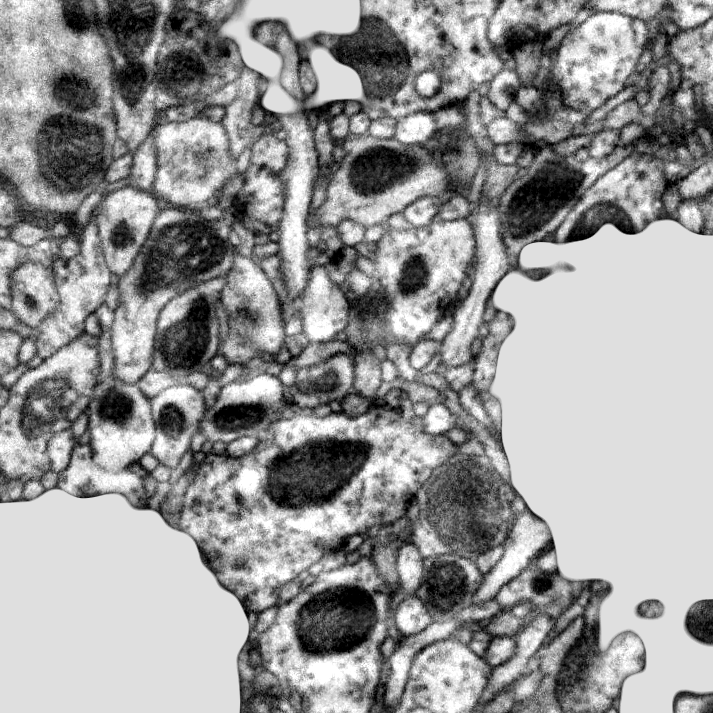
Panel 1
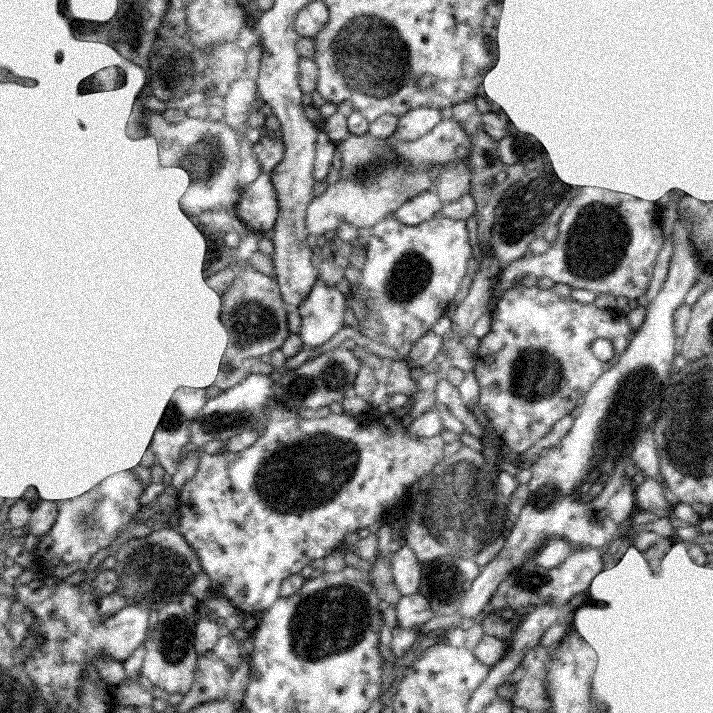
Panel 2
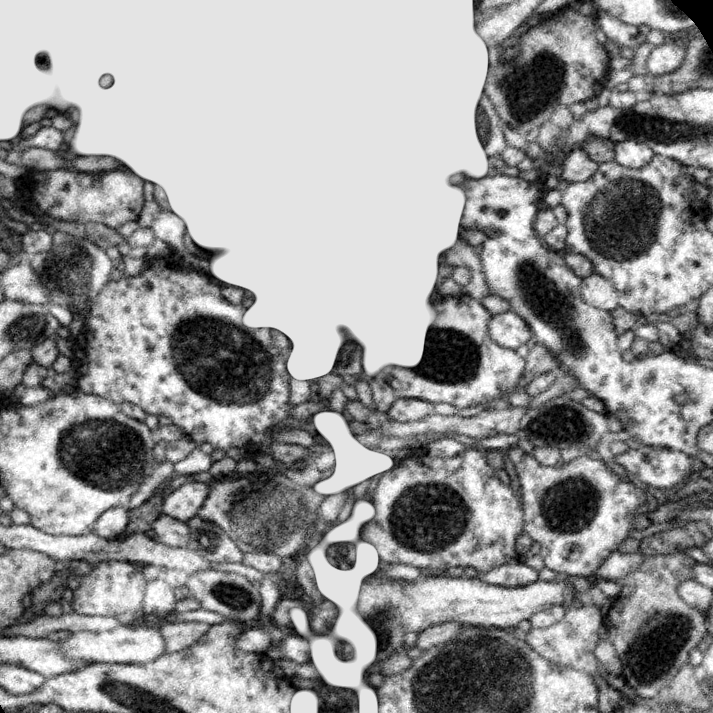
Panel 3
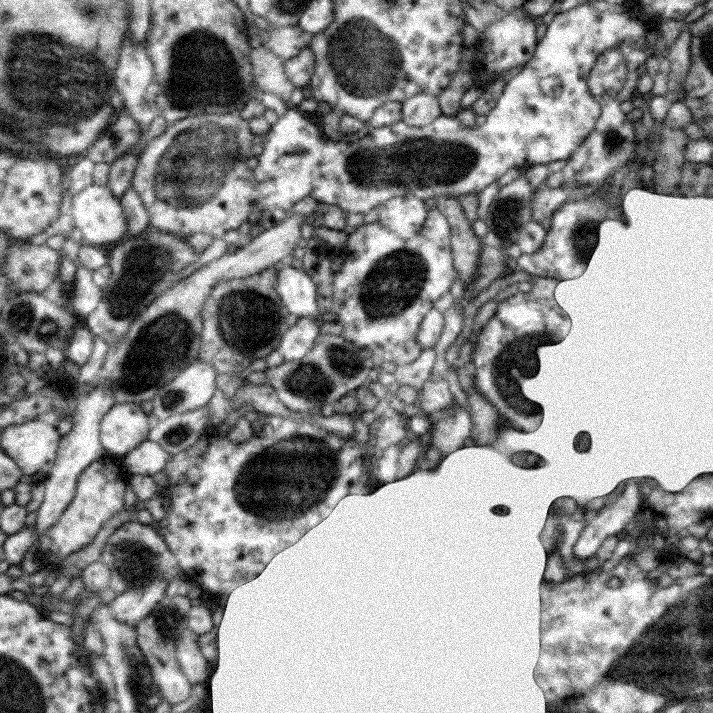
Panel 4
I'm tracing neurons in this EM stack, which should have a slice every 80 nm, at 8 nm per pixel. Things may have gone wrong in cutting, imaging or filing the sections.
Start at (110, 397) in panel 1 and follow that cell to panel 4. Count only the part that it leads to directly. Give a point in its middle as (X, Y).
(126, 427)

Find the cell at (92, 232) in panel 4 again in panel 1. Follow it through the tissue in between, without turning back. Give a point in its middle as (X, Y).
(127, 216)

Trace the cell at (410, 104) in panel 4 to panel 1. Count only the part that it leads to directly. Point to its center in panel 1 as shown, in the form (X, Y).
(417, 129)

